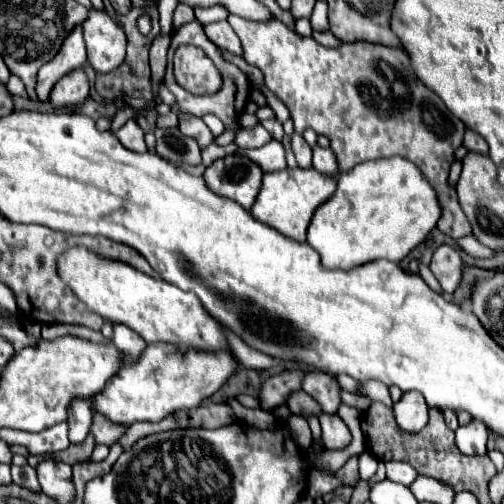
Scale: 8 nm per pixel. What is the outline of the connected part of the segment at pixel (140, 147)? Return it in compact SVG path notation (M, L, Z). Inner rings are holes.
M130 118L118 132L116 138L122 142L122 146L134 150L134 152L146 152L146 142L144 142L144 130L138 126L134 118Z

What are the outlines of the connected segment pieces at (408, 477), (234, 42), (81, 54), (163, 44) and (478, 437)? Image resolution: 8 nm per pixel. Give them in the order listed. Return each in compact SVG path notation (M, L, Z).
M390 460L390 462L386 462L386 476L392 482L410 486L418 478L418 472L410 464L406 464L406 462L394 462L394 460Z
M222 20L222 22L212 22L212 24L204 26L204 32L206 32L206 36L208 36L216 46L226 48L226 50L230 50L230 52L242 56L240 40L238 40L238 36L232 32L232 28L230 28L230 24L228 24L226 20Z
M74 26L74 30L66 36L58 54L40 68L38 86L36 86L38 98L46 102L50 88L68 72L82 68L84 62L86 62L86 48L84 48L84 38L82 38L82 26Z
M158 34L150 46L150 66L152 66L152 80L160 82L166 70L166 50L170 46L170 38L166 34Z
M472 420L468 426L460 426L456 430L456 446L466 456L486 454L486 442L488 442L488 428L478 420Z

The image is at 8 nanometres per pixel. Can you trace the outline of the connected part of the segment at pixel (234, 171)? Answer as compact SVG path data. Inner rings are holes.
M230 154L226 158L214 160L206 168L202 178L212 192L222 198L234 200L248 210L258 196L262 174L264 172L260 170L260 166L246 156Z

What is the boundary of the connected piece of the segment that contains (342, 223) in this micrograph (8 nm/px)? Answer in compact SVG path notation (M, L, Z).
M394 156L338 174L336 192L316 208L306 242L320 254L324 268L354 268L376 258L400 262L430 234L438 216L440 204L428 180L414 164Z

